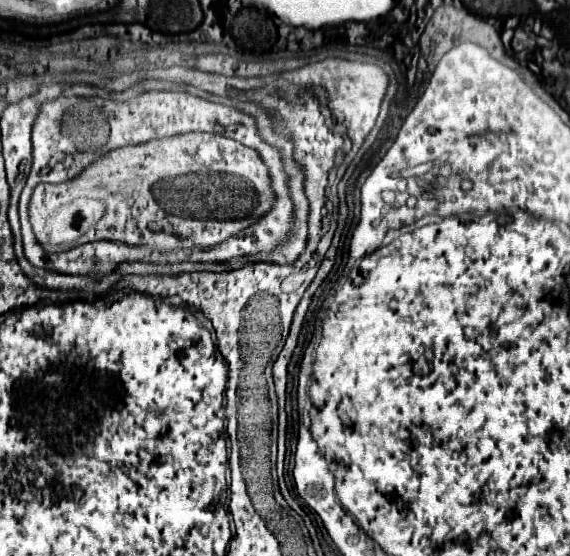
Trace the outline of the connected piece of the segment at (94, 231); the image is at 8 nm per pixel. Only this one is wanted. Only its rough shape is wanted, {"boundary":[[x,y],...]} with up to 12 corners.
{"boundary":[[209,132],[39,184],[47,252],[211,248],[269,212],[259,154]]}

